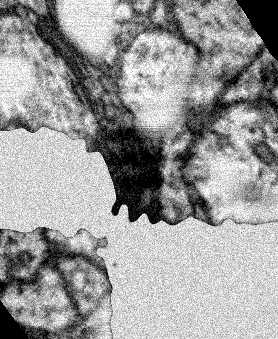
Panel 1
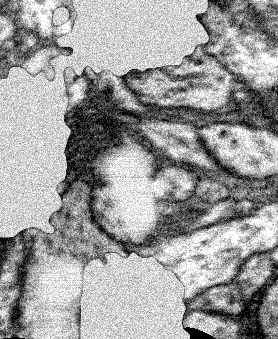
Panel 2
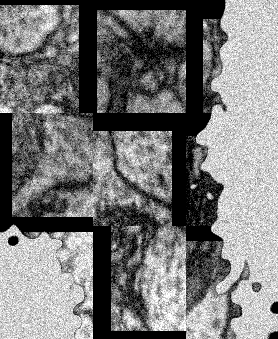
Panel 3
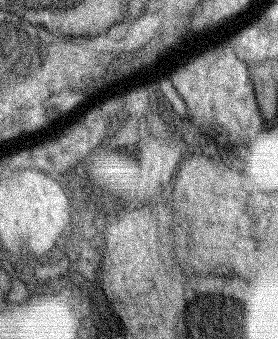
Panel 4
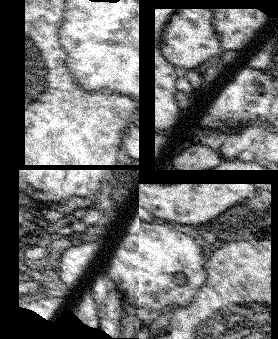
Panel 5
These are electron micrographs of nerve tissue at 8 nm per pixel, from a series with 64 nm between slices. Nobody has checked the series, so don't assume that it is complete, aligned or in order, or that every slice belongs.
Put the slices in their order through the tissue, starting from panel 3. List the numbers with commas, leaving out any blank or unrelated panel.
3, 5, 4, 1, 2

